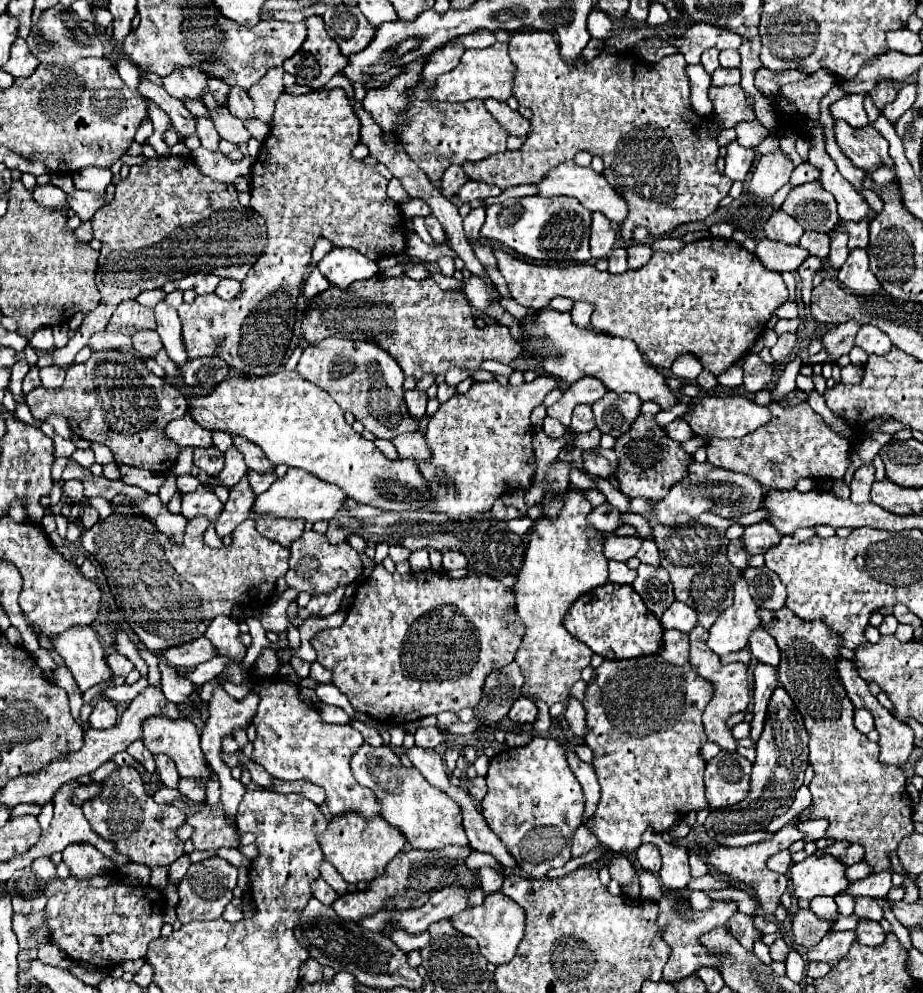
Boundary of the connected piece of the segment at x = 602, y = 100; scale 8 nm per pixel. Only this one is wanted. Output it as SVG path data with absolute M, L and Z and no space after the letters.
M525 27L512 35L510 57L516 67L514 97L520 105L530 107L534 113L530 135L518 151L504 151L500 155L486 157L484 161L466 163L464 171L468 171L470 179L492 183L500 189L534 183L542 181L550 169L572 160L578 151L588 151L590 155L598 155L604 161L606 181L628 203L628 219L622 225L624 239L630 239L632 229L638 225L646 227L650 235L662 237L682 223L704 221L720 207L720 201L728 195L732 181L716 171L720 145L712 133L719 129L735 128L742 121L756 119L740 85L712 85L712 113L700 117L690 103L690 85L688 75L684 73L686 61L680 53L668 55L656 65L644 63L628 51L600 51L592 61L586 63L582 55L578 55L576 63L566 63L552 33Z

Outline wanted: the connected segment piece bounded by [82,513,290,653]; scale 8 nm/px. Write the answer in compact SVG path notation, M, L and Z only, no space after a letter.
M112 513L104 521L100 519L92 529L88 529L82 535L84 549L94 555L94 559L100 563L110 591L114 595L114 601L118 609L122 611L126 623L130 629L140 637L140 641L150 649L152 653L158 653L162 649L168 649L172 645L182 645L188 641L194 641L196 637L202 637L208 629L210 621L216 615L230 615L232 607L252 607L258 609L268 603L268 599L276 593L276 579L284 577L288 571L288 559L290 549L276 545L274 541L268 541L266 537L260 537L254 529L254 521L246 519L234 529L234 539L226 547L210 549L204 543L204 531L208 528L209 521L204 517L190 519L184 529L184 541L174 543L170 537L160 533L148 519L138 515L126 515L126 513Z

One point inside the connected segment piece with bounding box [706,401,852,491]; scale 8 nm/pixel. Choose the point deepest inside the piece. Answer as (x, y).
(797, 443)

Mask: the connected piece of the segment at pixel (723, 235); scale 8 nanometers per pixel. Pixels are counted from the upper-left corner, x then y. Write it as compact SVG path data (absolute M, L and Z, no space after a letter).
M716 223L710 227L710 235L718 237L718 239L730 239L732 237L732 227L728 223Z

